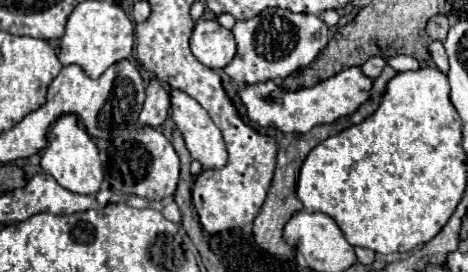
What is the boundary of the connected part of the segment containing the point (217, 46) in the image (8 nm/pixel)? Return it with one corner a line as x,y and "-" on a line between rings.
200,18
190,38
190,48
204,66
220,70
232,62
236,54
236,40
232,32
222,28
216,20

